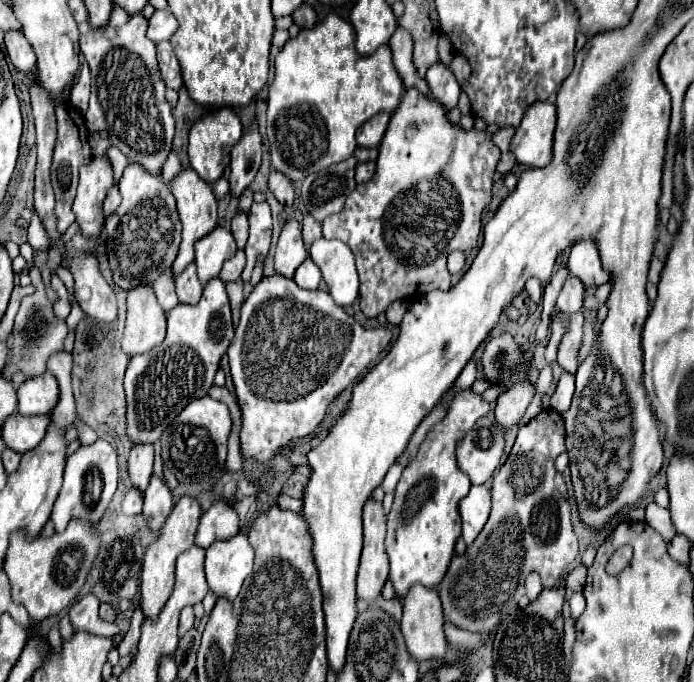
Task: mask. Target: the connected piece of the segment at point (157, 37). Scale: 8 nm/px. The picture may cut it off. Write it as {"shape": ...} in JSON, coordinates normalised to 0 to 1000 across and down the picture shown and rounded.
{"shape":[[[232,13],[232,16],[223,16],[220,25],[215,28],[215,45],[212,45],[212,54],[220,60],[220,63],[229,63],[229,60],[238,60],[244,57],[252,45],[255,45],[255,28],[252,22],[246,19],[246,13]]]}

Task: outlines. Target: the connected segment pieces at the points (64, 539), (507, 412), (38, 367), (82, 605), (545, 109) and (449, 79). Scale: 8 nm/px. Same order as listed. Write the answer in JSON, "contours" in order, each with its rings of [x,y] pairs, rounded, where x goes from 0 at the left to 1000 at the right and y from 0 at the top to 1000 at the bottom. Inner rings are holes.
{"contours":[[[[102,764],[91,782],[79,782],[71,790],[39,793],[30,779],[22,779],[4,828],[19,861],[19,881],[33,887],[50,913],[82,902],[111,878],[137,823],[137,805],[143,805],[143,787],[137,787],[137,773],[122,764]]],[[[762,559],[736,565],[728,576],[719,579],[716,597],[713,597],[713,614],[725,629],[733,629],[748,620],[754,611],[759,594],[768,582],[768,565]]],[[[48,391],[42,397],[42,406],[45,406],[45,418],[50,421],[50,430],[33,435],[30,450],[27,450],[24,465],[22,465],[16,518],[13,518],[13,526],[10,526],[10,532],[7,532],[4,544],[1,544],[1,550],[10,553],[10,556],[16,556],[22,547],[33,547],[39,556],[50,553],[50,550],[62,550],[68,544],[71,523],[76,518],[91,515],[91,497],[97,491],[94,471],[85,468],[85,465],[79,465],[79,459],[76,459],[76,441],[68,438],[59,397],[53,391]]],[[[134,870],[117,875],[102,890],[99,905],[108,925],[125,925],[125,928],[154,931],[154,934],[163,934],[169,928],[169,919],[163,919],[163,913],[154,913],[143,905],[143,878]]],[[[774,148],[759,160],[736,210],[745,239],[759,245],[782,245],[797,233],[797,198],[803,183],[803,154]]],[[[627,92],[621,95],[621,101],[615,101],[615,122],[621,130],[621,139],[641,157],[641,160],[653,160],[661,148],[664,139],[664,125],[659,122],[656,110],[650,107],[650,101],[638,92]]]]}

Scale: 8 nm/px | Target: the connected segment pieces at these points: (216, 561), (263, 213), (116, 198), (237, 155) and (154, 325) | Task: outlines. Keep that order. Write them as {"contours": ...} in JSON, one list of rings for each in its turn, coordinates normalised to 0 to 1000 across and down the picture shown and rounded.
{"contours":[[[[353,784],[310,793],[298,805],[295,840],[301,867],[313,875],[339,878],[365,834],[365,805]]],[[[385,295],[365,298],[359,306],[359,353],[353,359],[356,371],[356,389],[350,394],[350,412],[356,415],[362,409],[362,397],[370,386],[370,374],[385,374],[388,356],[390,356],[390,306]]],[[[166,265],[163,274],[157,277],[154,289],[151,289],[151,301],[148,301],[151,315],[160,315],[171,304],[171,295],[174,295],[174,286],[171,286],[171,274],[169,274],[169,265]]],[[[365,180],[362,189],[347,201],[344,213],[339,213],[339,218],[333,221],[330,274],[336,289],[344,289],[353,280],[353,274],[359,274],[359,268],[365,265],[376,242],[376,224],[379,224],[376,198],[370,192],[370,180]]],[[[203,418],[186,427],[183,471],[174,497],[177,515],[192,523],[212,518],[238,497],[238,459],[226,447],[218,418]]]]}

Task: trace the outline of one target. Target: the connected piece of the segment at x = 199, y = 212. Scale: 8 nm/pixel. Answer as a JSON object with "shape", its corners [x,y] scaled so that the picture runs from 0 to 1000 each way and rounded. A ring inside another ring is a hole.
{"shape":[[[275,245],[261,251],[246,268],[246,280],[255,292],[255,309],[258,309],[258,318],[261,318],[261,327],[264,327],[264,353],[261,353],[261,365],[258,365],[258,374],[246,391],[246,400],[249,406],[255,406],[258,400],[264,400],[264,394],[278,386],[278,359],[281,353],[287,353],[290,348],[295,348],[298,342],[304,342],[310,333],[313,333],[313,292],[307,286],[307,277],[301,268],[295,268]]]}

